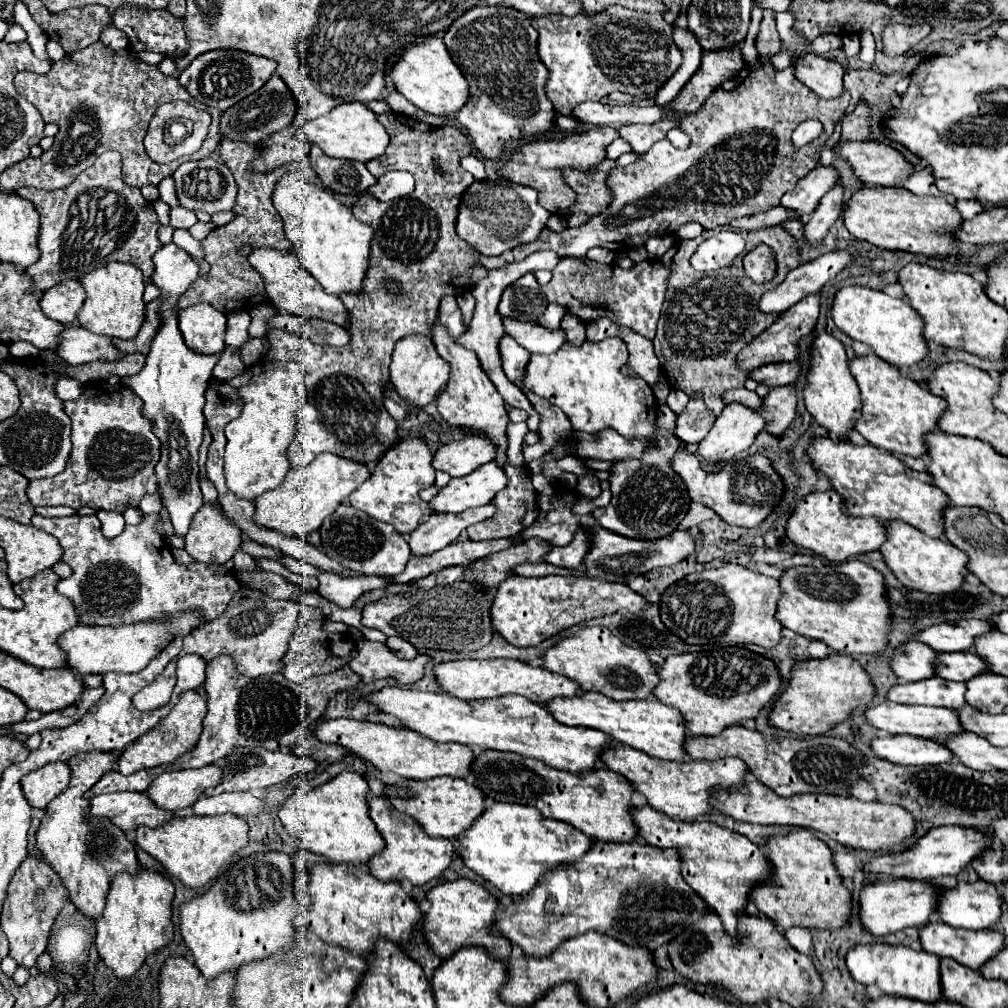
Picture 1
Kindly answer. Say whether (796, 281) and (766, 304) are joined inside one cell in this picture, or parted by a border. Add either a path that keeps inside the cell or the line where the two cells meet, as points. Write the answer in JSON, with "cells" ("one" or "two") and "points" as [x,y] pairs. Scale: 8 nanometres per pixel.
{"cells":"one","points":[[787,297]]}

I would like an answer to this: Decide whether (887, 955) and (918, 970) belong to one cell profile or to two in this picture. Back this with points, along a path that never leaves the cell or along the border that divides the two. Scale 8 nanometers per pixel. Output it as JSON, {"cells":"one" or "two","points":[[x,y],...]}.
{"cells":"one","points":[[898,967]]}

